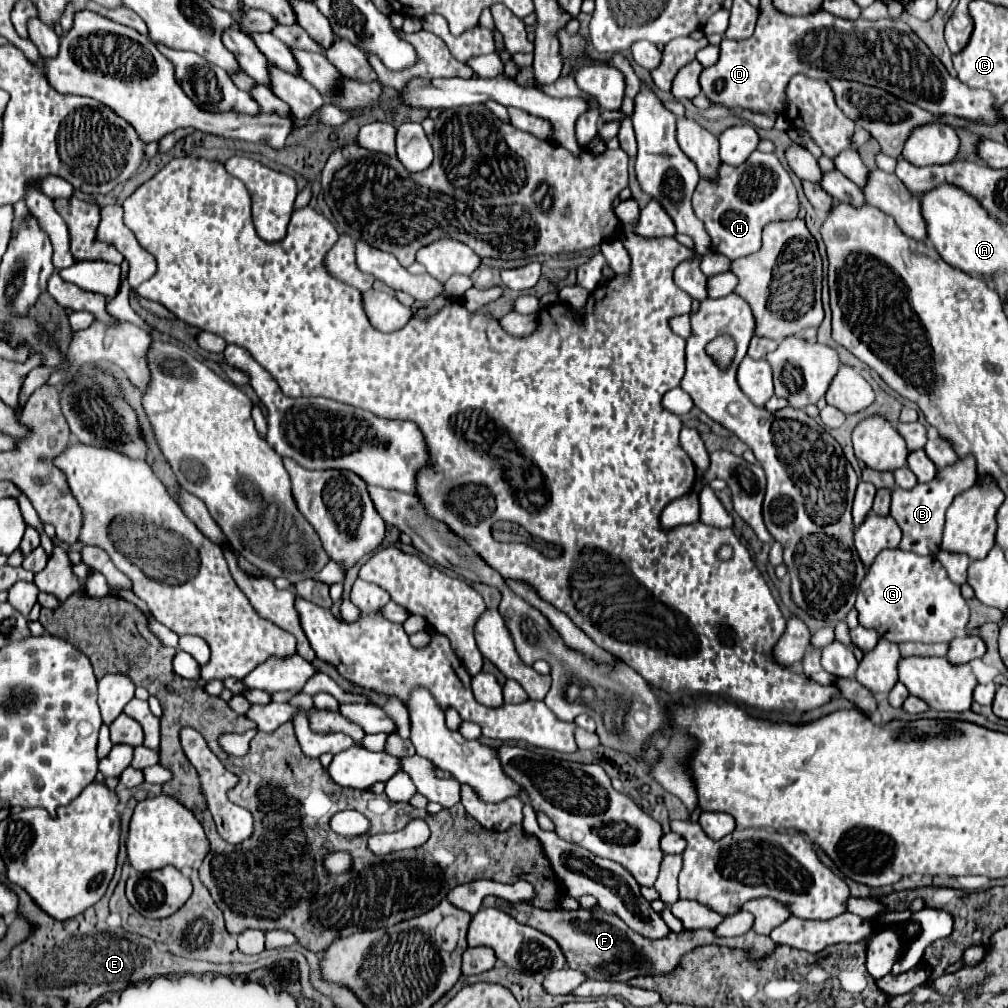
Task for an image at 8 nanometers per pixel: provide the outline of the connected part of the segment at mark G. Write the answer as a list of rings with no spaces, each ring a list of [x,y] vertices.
[[[883,549],[875,557],[875,561],[867,569],[867,575],[859,585],[855,609],[859,611],[859,625],[873,627],[879,633],[879,637],[885,637],[893,643],[903,643],[903,641],[949,643],[953,637],[957,637],[965,629],[969,621],[969,607],[961,597],[959,585],[955,585],[947,577],[943,565],[935,557],[929,557],[929,555],[923,557],[903,549]]]

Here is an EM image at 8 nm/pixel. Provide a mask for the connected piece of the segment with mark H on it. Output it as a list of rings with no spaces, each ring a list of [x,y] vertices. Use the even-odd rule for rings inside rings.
[[[755,151],[739,167],[723,163],[719,169],[719,183],[699,181],[693,193],[693,211],[711,235],[711,249],[733,261],[761,247],[761,229],[767,223],[795,219],[799,213],[799,199],[789,173],[781,167],[775,153]]]

